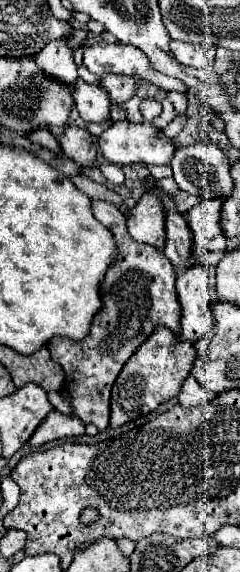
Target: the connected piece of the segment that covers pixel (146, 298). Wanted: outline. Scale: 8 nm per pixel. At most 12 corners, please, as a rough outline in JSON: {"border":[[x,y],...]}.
{"border":[[108,202],[116,238],[104,308],[82,342],[52,338],[74,416],[108,428],[110,388],[158,328],[180,328],[176,270],[132,240]]}

